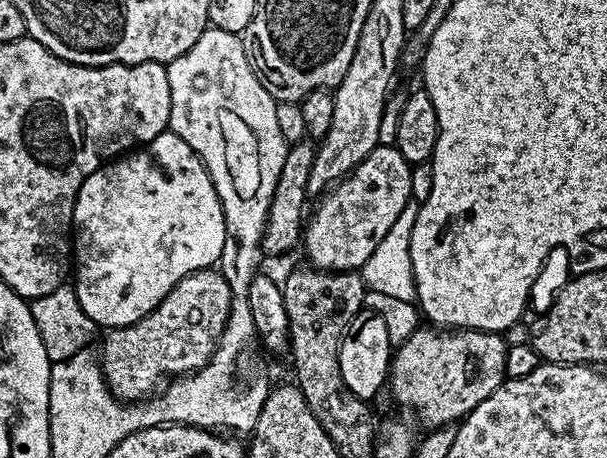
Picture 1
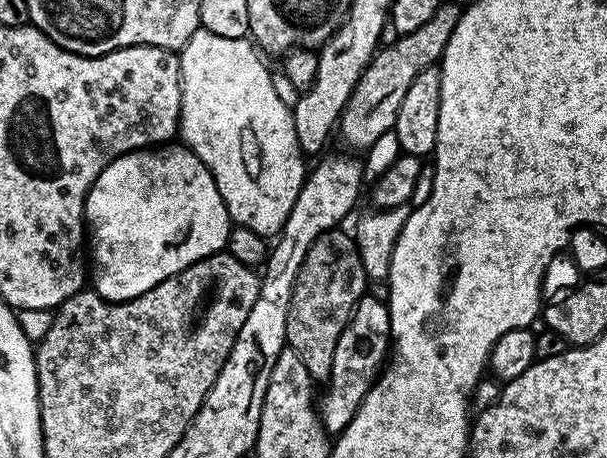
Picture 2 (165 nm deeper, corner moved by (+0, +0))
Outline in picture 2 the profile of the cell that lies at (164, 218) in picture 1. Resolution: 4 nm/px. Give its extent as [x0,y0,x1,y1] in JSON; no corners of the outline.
[84,142,230,302]

